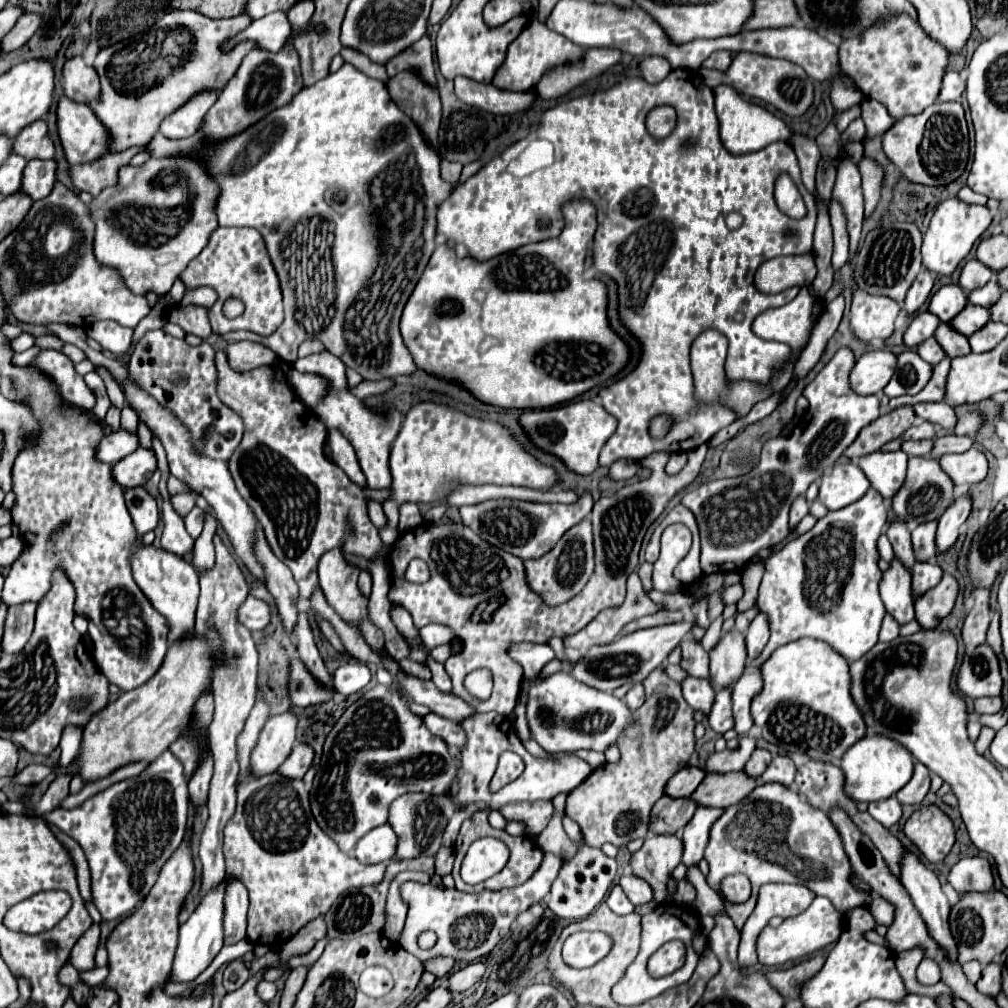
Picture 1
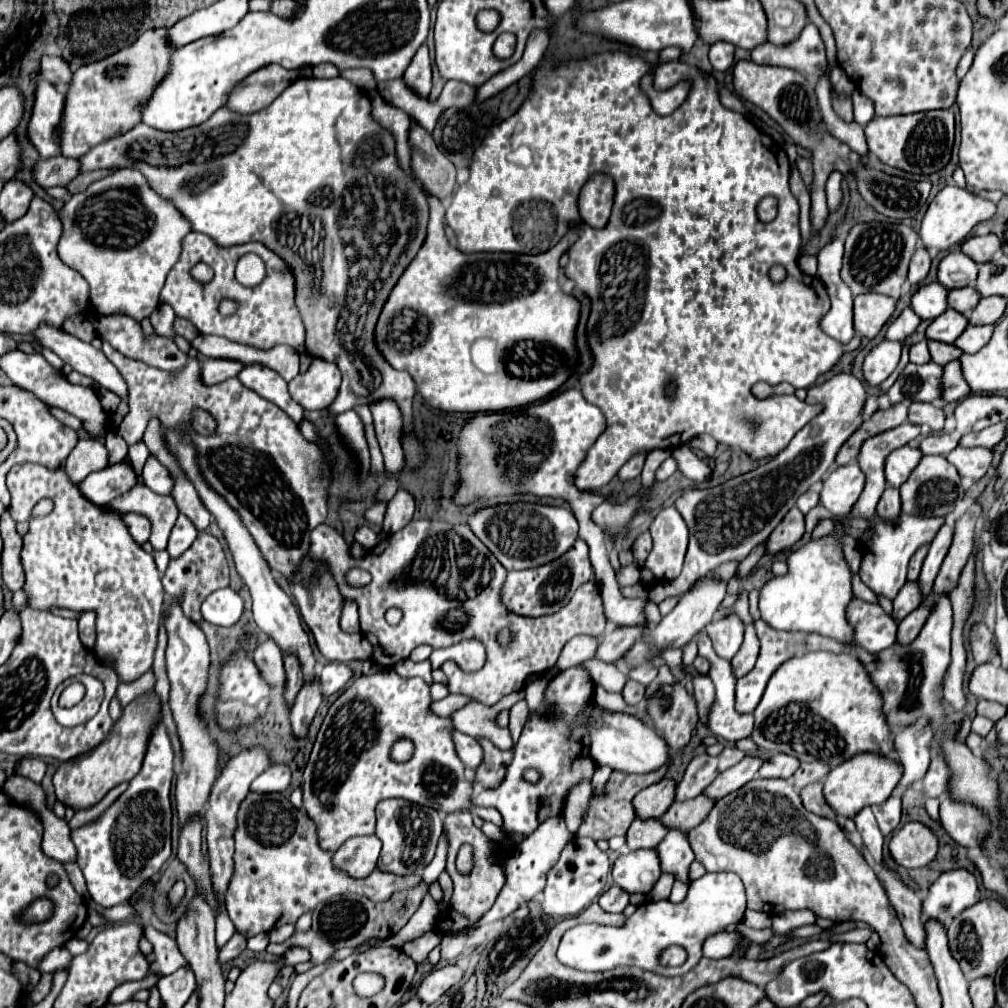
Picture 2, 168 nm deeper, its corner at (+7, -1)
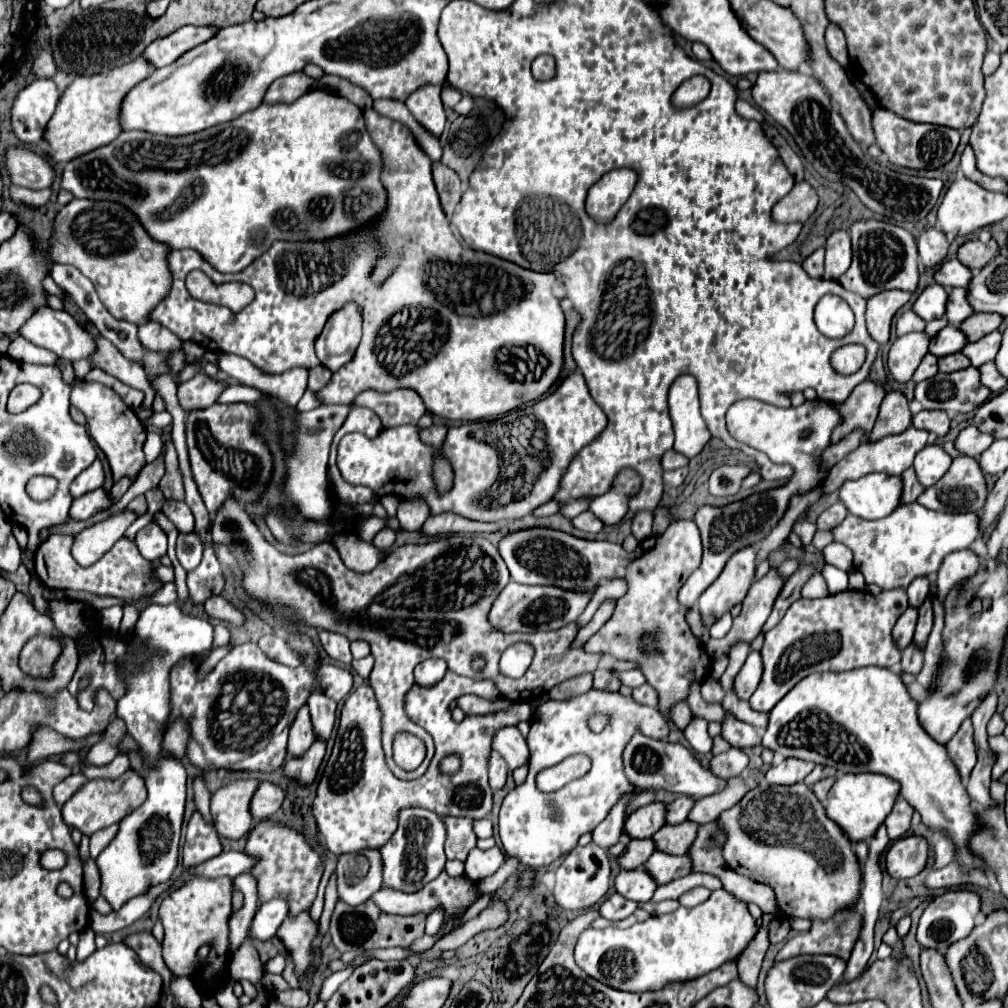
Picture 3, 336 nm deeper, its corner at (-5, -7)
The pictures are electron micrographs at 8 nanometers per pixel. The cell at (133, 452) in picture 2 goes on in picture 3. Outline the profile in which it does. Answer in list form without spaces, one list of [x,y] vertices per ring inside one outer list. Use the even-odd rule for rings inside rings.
[[[166,499],[162,511],[175,524],[179,532],[189,533],[193,531],[195,519],[185,501]]]

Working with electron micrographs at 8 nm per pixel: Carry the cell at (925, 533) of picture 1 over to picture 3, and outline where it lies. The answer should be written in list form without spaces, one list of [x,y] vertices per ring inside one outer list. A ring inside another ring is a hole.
[[[920,576],[908,586],[908,604],[914,608],[920,608],[920,604],[926,600],[926,596],[928,596],[928,578]]]

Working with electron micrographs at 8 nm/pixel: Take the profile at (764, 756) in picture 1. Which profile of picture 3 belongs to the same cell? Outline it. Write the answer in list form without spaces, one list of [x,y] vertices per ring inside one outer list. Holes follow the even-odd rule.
[[[730,778],[728,780],[728,786],[724,790],[720,790],[718,794],[714,796],[706,796],[702,800],[698,800],[688,818],[690,822],[696,822],[696,824],[706,824],[706,822],[712,822],[720,816],[720,812],[732,808],[734,804],[740,802],[740,796],[746,794],[746,786],[742,782],[742,778]]]

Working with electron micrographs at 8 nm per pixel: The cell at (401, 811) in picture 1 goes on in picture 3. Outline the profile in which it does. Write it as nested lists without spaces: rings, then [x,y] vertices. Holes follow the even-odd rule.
[[[424,808],[402,810],[398,830],[386,842],[386,846],[380,848],[384,888],[402,890],[402,892],[418,892],[430,880],[434,880],[444,870],[444,864],[446,864],[444,836],[446,836],[446,828],[440,816],[436,816],[434,812],[428,812]]]

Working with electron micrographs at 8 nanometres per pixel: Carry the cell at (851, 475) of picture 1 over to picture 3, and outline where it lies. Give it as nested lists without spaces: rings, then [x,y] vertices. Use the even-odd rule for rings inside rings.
[[[868,474],[858,480],[848,480],[840,488],[840,500],[848,508],[850,514],[876,520],[892,514],[900,506],[900,492],[902,492],[902,478],[900,476],[888,476],[888,474]]]

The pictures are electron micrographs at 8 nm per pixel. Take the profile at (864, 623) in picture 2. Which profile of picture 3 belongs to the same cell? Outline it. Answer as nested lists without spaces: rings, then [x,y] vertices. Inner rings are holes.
[[[846,590],[818,600],[796,600],[784,618],[764,634],[760,650],[764,674],[750,698],[758,712],[770,712],[802,678],[814,672],[848,672],[862,666],[892,668],[900,662],[900,650],[892,642],[892,628],[908,608],[906,590],[882,590],[878,596],[866,590]]]

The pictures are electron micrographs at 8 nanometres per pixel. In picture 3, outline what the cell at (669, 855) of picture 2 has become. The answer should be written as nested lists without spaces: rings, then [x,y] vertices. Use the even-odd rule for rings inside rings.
[[[654,852],[642,866],[656,884],[668,884],[676,878],[682,878],[690,874],[690,858],[684,856],[670,856],[664,852]]]

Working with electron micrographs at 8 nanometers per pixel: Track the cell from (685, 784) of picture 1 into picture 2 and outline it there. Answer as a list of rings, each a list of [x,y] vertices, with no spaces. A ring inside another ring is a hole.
[[[660,780],[652,786],[648,786],[646,790],[642,790],[640,794],[636,794],[634,798],[634,808],[638,818],[660,818],[670,804],[674,802],[674,794],[676,794],[676,782],[674,780]]]

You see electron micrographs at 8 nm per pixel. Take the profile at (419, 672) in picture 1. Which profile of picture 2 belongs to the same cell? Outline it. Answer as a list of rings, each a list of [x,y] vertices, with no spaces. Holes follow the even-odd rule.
[[[394,668],[358,678],[330,706],[320,726],[318,738],[314,742],[310,760],[304,768],[304,782],[302,782],[304,808],[318,826],[318,840],[324,850],[336,852],[352,836],[374,834],[374,824],[376,824],[374,808],[380,800],[386,798],[404,798],[422,806],[436,808],[446,814],[456,810],[470,810],[472,814],[478,814],[480,818],[500,826],[498,810],[470,806],[472,784],[466,782],[464,764],[456,756],[450,740],[452,722],[450,718],[440,718],[436,714],[430,714],[428,706],[430,706],[428,684],[422,678],[402,678]],[[400,738],[408,738],[414,744],[414,754],[404,764],[398,764],[390,758],[390,750]]]

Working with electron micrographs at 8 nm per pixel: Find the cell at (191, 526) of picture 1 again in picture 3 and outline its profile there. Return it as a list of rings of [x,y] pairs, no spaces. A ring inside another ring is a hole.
[[[178,534],[178,542],[176,542],[176,558],[182,564],[182,568],[186,572],[190,572],[192,568],[196,568],[202,560],[202,550],[204,546],[200,544],[198,536],[192,534]]]

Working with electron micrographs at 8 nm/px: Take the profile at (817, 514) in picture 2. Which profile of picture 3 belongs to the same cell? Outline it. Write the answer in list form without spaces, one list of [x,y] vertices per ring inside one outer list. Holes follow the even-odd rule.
[[[918,502],[902,504],[896,512],[880,520],[864,520],[848,514],[832,532],[838,542],[854,552],[854,564],[860,564],[858,570],[864,574],[866,584],[876,584],[882,590],[908,588],[914,578],[936,572],[946,554],[968,548],[984,536],[978,512],[944,514],[928,510]]]

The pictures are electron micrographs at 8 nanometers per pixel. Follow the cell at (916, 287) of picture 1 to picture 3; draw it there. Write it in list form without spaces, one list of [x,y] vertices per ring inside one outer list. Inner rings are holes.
[[[928,228],[920,234],[918,238],[918,252],[922,258],[922,264],[928,268],[934,268],[936,264],[940,264],[946,258],[948,252],[948,238],[944,232],[940,232],[938,228]]]

